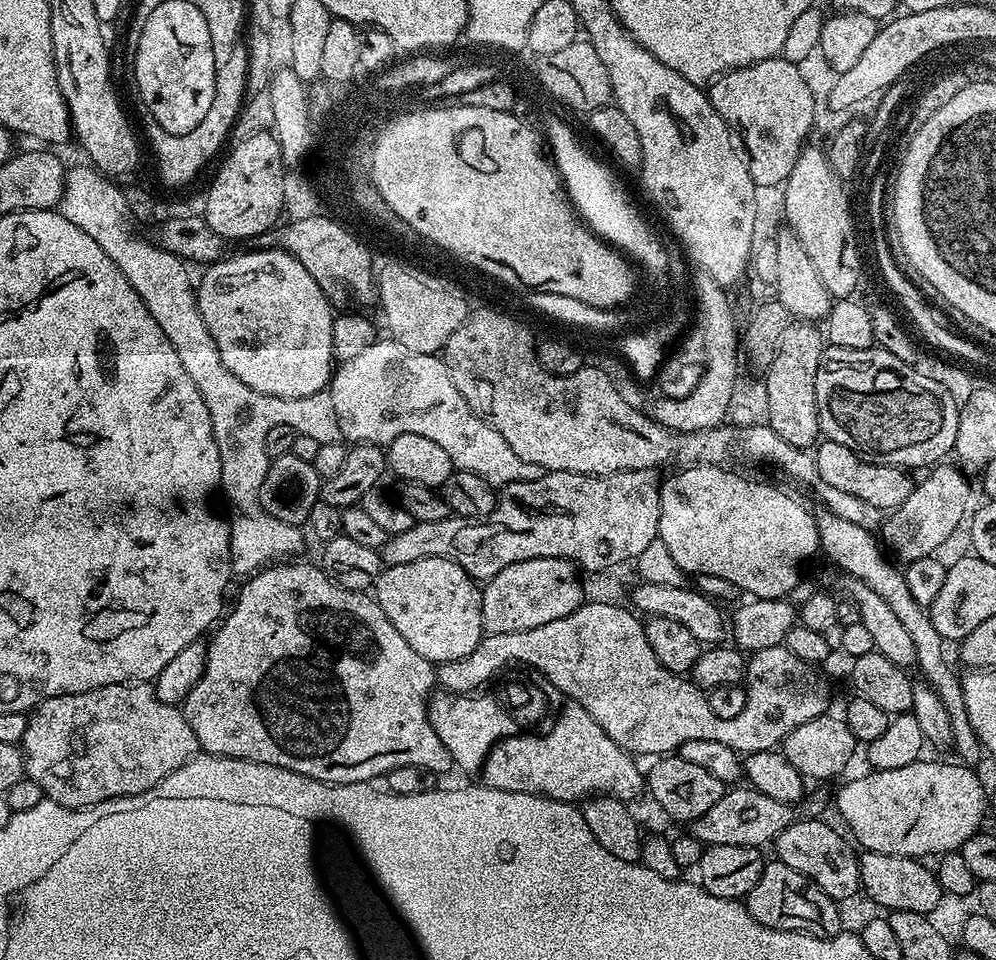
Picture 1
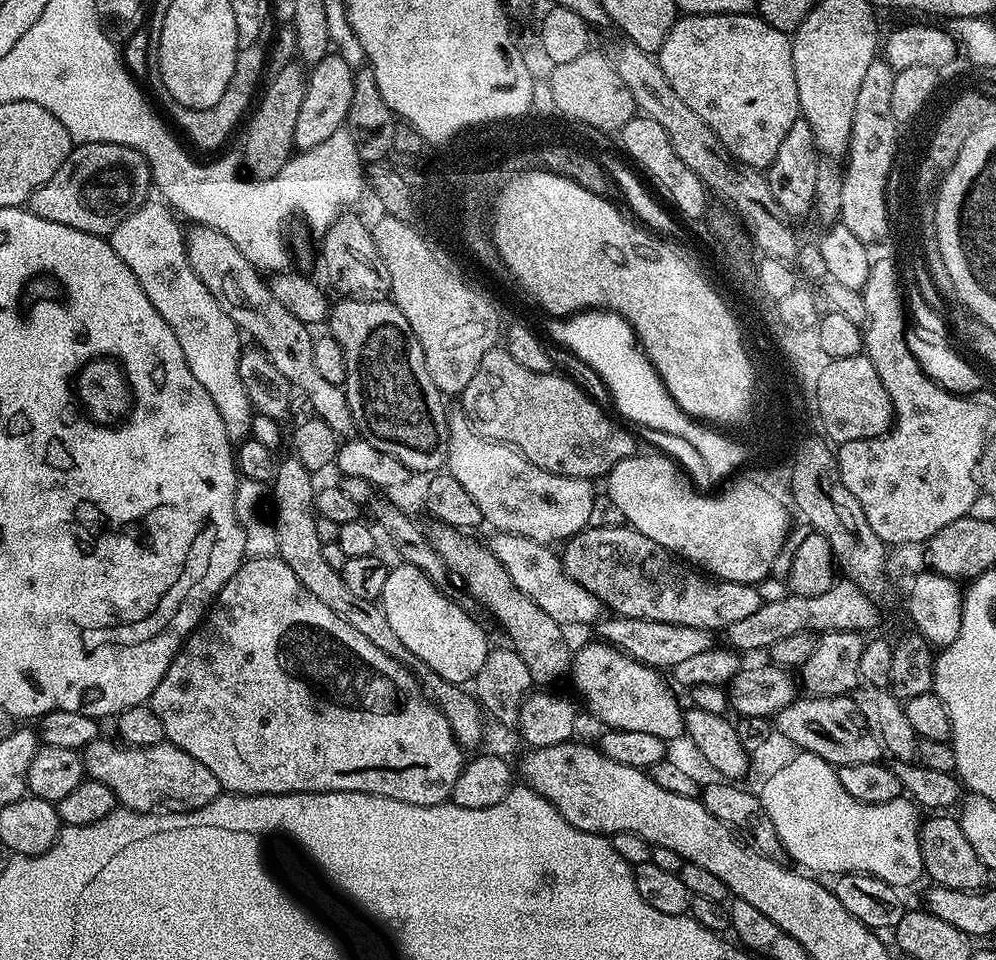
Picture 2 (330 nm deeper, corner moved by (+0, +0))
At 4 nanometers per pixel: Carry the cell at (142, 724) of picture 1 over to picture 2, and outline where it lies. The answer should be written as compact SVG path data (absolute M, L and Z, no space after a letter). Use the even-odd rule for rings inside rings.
M101 738L83 749L84 771L91 779L110 786L117 801L127 811L142 814L199 812L221 799L218 778L214 778L198 758L190 758L186 750L178 750L178 746L167 742L146 748L130 748L123 742L112 740Z

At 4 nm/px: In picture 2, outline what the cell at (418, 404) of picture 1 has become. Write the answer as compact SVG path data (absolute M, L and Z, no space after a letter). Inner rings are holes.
M463 414L453 415L448 421L446 471L454 478L458 478L458 483L465 488L466 494L474 498L474 506L478 506L481 521L485 525L489 524L496 532L509 532L552 546L555 545L555 540L560 540L559 542L571 540L593 523L592 511L596 508L596 488L589 477L563 476L550 470L542 470L529 462L512 445L485 438L468 423L468 417Z

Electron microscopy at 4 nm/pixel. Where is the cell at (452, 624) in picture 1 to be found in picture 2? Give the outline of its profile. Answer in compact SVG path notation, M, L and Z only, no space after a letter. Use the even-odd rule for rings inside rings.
M400 563L389 571L378 603L384 609L394 634L398 634L398 639L406 645L410 654L416 655L446 682L464 686L475 681L478 670L482 670L490 643L487 634L471 614L455 604L444 590L422 574L422 570Z

